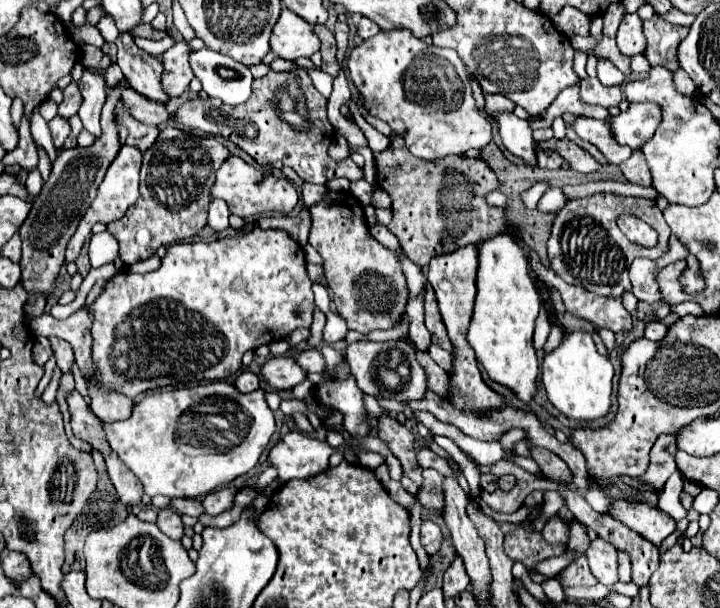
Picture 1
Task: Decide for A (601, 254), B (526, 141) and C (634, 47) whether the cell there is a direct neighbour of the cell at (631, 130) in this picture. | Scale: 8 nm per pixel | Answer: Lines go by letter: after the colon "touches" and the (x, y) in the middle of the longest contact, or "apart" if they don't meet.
A: apart
B: apart
C: apart

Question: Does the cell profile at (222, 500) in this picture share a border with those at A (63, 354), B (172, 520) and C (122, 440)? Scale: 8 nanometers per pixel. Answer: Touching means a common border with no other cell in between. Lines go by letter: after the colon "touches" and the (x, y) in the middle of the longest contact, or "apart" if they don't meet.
A: apart
B: apart
C: touches (214, 490)

